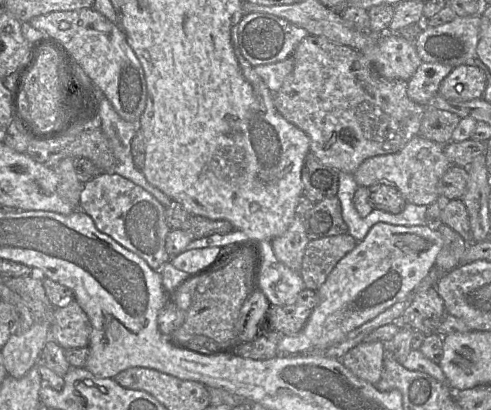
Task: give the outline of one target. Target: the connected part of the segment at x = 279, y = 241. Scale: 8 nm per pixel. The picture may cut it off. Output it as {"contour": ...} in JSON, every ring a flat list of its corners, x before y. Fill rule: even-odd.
{"contour":[[295,216,288,229,271,241,276,258,295,272,300,272,305,248,309,243,301,217]]}

